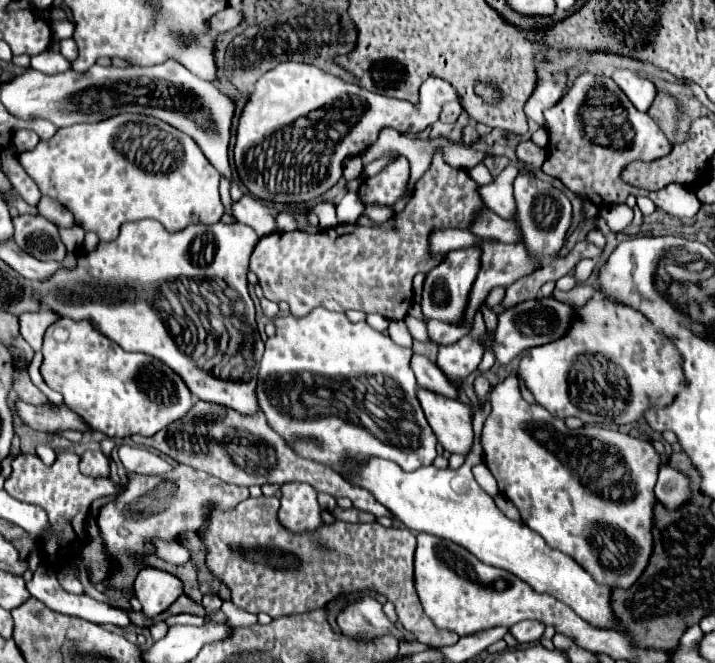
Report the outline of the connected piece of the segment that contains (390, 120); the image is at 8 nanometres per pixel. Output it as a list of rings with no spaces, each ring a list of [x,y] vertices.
[[[284,60],[256,82],[240,116],[234,148],[238,176],[248,192],[260,200],[274,204],[312,202],[342,178],[342,164],[348,156],[362,154],[378,140],[380,128],[388,126],[400,134],[418,134],[438,120],[442,106],[450,100],[460,102],[460,94],[450,82],[438,77],[431,76],[423,82],[418,106],[412,106],[410,102],[370,92],[354,82],[344,82],[318,66]]]

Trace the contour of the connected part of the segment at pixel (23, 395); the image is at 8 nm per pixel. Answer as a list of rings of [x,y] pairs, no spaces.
[[[24,372],[24,382],[14,382],[14,392],[20,396],[20,400],[30,402],[30,404],[40,404],[40,402],[48,402],[48,398],[30,382],[28,372]]]

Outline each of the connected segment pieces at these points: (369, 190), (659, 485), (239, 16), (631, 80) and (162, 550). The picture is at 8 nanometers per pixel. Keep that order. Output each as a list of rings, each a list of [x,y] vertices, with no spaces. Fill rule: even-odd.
[[[400,156],[388,168],[362,182],[360,200],[364,204],[392,206],[404,194],[408,178],[410,178],[410,164],[404,156]]]
[[[664,464],[660,468],[654,494],[660,502],[664,502],[664,506],[678,506],[688,496],[688,478]]]
[[[228,6],[228,10],[224,10],[224,12],[216,14],[216,18],[212,18],[212,30],[216,30],[216,34],[228,32],[228,30],[236,28],[242,20],[244,20],[244,14],[240,10],[234,10],[232,6]]]
[[[614,70],[612,80],[620,86],[620,90],[630,98],[630,102],[640,112],[646,112],[652,106],[656,98],[656,88],[648,78],[630,70]]]
[[[156,540],[156,554],[170,564],[186,564],[190,560],[190,550],[182,544],[170,544],[164,540]]]

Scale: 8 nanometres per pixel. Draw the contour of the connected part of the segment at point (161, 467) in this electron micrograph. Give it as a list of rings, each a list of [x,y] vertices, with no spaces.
[[[122,444],[118,448],[118,454],[120,454],[120,460],[128,472],[158,476],[172,469],[172,466],[163,458],[144,450],[144,448],[134,448],[134,446]]]

